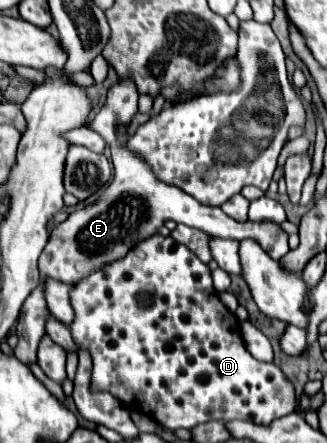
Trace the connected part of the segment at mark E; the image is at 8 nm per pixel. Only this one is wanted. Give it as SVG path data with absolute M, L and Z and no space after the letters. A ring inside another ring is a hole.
M118 80L110 92L104 108L96 114L94 122L88 124L108 142L112 150L112 164L114 164L114 180L104 190L104 194L92 202L90 206L72 212L62 224L58 224L50 240L40 256L40 274L60 280L68 286L76 286L84 276L106 268L108 264L124 258L136 244L148 240L150 236L158 234L158 228L164 226L166 220L174 220L178 224L194 226L204 232L212 232L216 238L230 238L230 240L246 240L254 238L260 240L260 246L274 258L280 260L288 248L288 234L280 230L278 224L270 222L236 222L226 216L220 208L208 208L198 200L192 200L184 190L166 184L156 178L154 170L148 162L128 148L128 126L138 112L138 92L132 80ZM118 126L124 126L124 140L118 134Z

